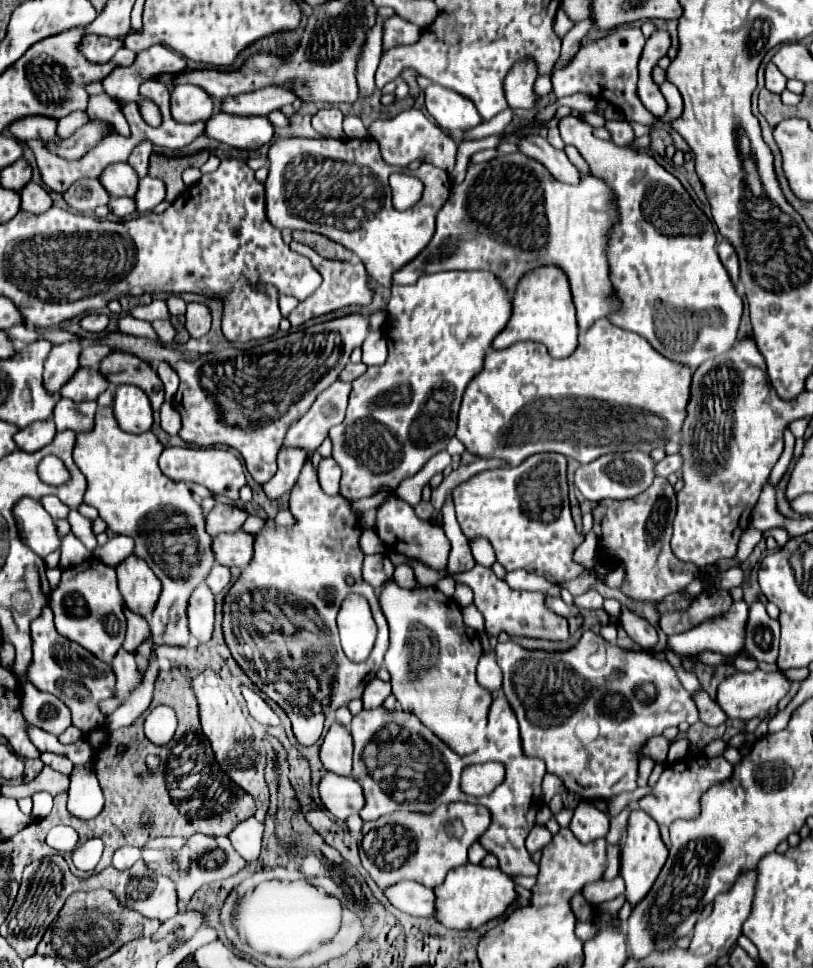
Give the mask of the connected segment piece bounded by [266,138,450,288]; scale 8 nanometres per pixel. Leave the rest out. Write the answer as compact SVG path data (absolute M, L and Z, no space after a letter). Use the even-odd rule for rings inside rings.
M278 138L268 150L268 160L270 160L270 174L266 180L266 216L268 216L268 220L280 230L284 230L284 228L308 230L308 232L324 234L326 238L332 238L334 242L340 242L344 248L354 252L364 262L368 274L384 288L390 288L392 270L402 268L406 262L410 262L418 252L422 252L426 248L426 244L430 242L430 238L434 234L436 212L442 208L442 204L448 200L448 194L450 194L450 180L444 170L434 168L430 164L422 164L413 171L390 166L382 160L378 144L370 138L360 138L360 140L352 140L352 138L348 138L348 140ZM394 172L416 176L424 184L422 198L404 212L398 212L392 208L388 176Z

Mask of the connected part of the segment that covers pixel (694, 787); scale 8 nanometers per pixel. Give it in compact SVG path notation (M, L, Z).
M702 754L686 756L684 760L664 768L654 790L638 801L639 807L644 812L648 812L660 826L670 826L678 818L694 818L698 814L698 800L702 792L706 792L714 784L724 782L726 778L730 778L730 774L732 774L732 764L722 756L718 758L706 758Z

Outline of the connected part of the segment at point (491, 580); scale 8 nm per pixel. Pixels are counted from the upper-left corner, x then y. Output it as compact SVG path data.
M476 564L472 570L456 574L456 582L462 582L474 590L474 604L482 612L486 620L486 632L490 636L498 636L506 632L508 636L528 636L528 638L544 638L544 640L566 640L568 638L568 622L566 618L554 614L546 606L546 596L542 592L522 592L512 590L504 580L498 580L490 568Z

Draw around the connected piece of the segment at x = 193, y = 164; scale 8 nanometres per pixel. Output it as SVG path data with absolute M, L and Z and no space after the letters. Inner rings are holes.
M200 152L196 156L188 156L188 158L166 158L166 156L158 156L152 154L150 158L150 166L148 166L148 176L160 178L166 184L166 202L174 202L182 190L182 172L186 168L200 168L206 160L208 160L208 152Z

